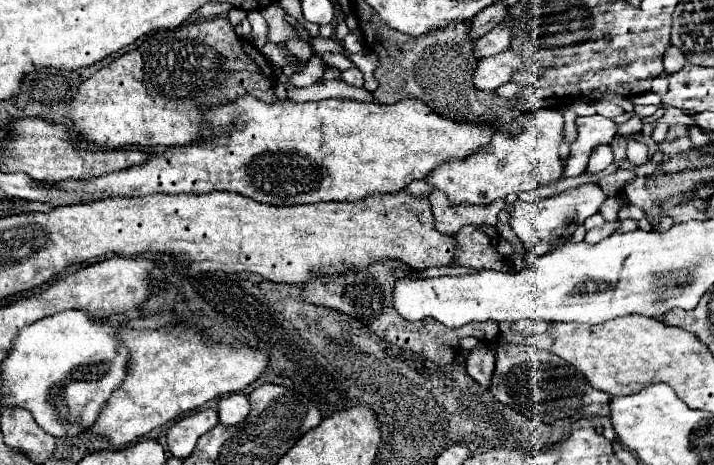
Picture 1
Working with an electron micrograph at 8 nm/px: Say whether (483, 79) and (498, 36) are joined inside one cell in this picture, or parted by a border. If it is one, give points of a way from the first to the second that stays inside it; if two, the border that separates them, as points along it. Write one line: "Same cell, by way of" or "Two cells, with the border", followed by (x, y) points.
Two cells, with the border (478, 60), (484, 59), (485, 57), (491, 57), (491, 55), (506, 51), (508, 48), (510, 48)

